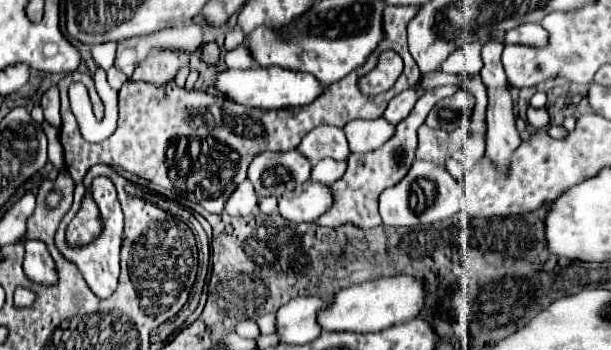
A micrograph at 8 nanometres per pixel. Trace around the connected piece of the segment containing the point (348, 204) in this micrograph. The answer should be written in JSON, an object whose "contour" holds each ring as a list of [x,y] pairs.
{"contour":[[[446,85],[446,87],[436,87],[426,91],[414,105],[412,113],[408,115],[408,119],[404,119],[398,127],[396,127],[396,135],[386,141],[382,147],[378,147],[376,151],[370,153],[352,153],[348,157],[348,171],[346,175],[332,183],[332,193],[334,193],[334,205],[330,207],[328,213],[324,213],[316,223],[318,225],[326,225],[326,227],[338,227],[344,223],[352,223],[356,227],[376,227],[382,223],[380,213],[378,213],[378,195],[396,185],[410,169],[412,161],[414,161],[414,151],[418,147],[418,137],[416,131],[418,127],[426,121],[428,111],[444,97],[450,97],[458,91],[458,85]]]}

